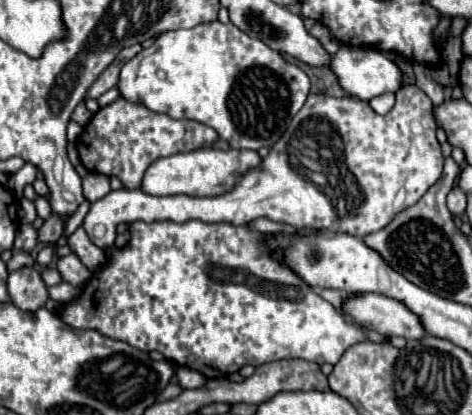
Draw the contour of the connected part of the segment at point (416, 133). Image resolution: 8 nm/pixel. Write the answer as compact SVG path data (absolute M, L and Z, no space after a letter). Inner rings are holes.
M403 85L395 107L387 115L377 115L361 99L309 95L287 137L271 147L261 167L243 175L231 193L219 197L157 197L141 189L119 189L91 203L83 229L97 247L111 247L119 223L185 223L199 219L245 225L257 217L267 217L301 229L343 231L363 239L387 227L399 211L415 205L441 177L443 155L431 109L433 103L417 85Z

